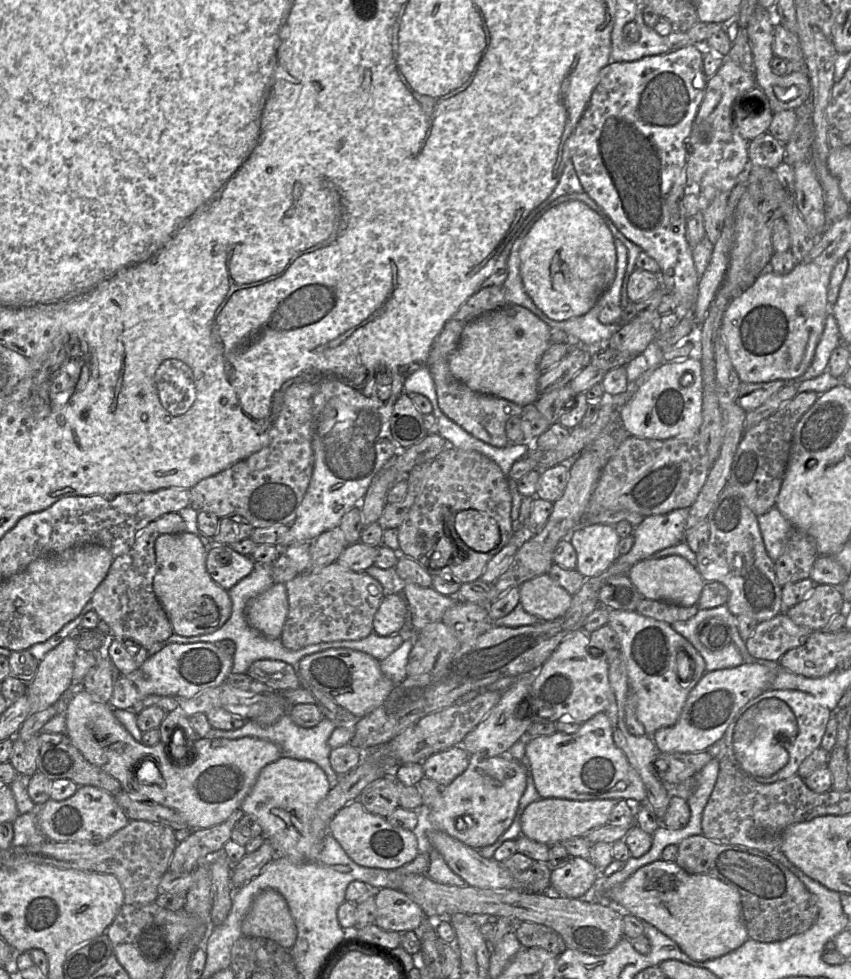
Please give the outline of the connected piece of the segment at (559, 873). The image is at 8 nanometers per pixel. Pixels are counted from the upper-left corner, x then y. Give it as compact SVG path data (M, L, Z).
M571 857L564 865L552 868L551 887L561 898L582 899L593 892L600 875L589 859Z

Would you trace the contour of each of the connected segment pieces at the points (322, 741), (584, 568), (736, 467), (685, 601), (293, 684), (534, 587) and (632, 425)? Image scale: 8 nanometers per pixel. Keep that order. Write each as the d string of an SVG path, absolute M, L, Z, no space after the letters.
M285 714L276 723L270 726L262 726L253 720L246 720L245 724L236 730L228 731L211 728L205 738L237 739L252 737L272 742L279 747L282 757L307 760L317 764L326 774L331 789L339 782L339 776L335 773L330 764L329 756L332 748L328 744L328 740L336 728L336 725L325 717L314 727L303 728L296 725L289 714Z
M613 525L578 526L569 536L577 554L576 570L586 579L602 574L619 557L620 537Z
M815 391L797 393L772 415L744 431L731 465L728 485L737 490L755 515L765 514L775 507L788 464L794 429L818 395Z
M671 555L659 559L644 559L628 572L628 577L644 599L668 602L684 607L697 605L706 581L687 559Z
M278 660L255 661L246 674L253 680L265 684L274 692L293 691L299 685L296 667Z
M549 574L526 581L519 591L524 610L540 620L550 621L563 616L572 602L572 596Z
M688 357L649 369L647 378L620 408L625 428L631 436L647 439L691 438L698 434L703 416L701 362Z

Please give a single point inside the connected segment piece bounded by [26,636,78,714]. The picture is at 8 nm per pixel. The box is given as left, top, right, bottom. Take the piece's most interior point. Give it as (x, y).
(54, 675)

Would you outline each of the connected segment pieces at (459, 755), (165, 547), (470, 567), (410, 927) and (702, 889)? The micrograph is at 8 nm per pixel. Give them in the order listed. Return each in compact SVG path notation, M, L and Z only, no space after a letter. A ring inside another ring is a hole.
M462 746L436 753L422 762L424 776L444 788L469 766L470 754Z
M190 532L164 534L154 544L156 574L153 591L165 611L174 634L191 637L210 634L220 629L229 619L232 602L228 591L210 577L206 569L207 549Z
M450 446L425 463L428 463L425 483L397 529L401 556L415 560L431 576L449 574L452 581L460 584L477 581L487 563L509 543L516 528L511 519L509 478L487 456ZM467 509L484 512L497 522L501 540L490 552L476 552L459 537L455 529L456 515Z
M374 890L374 898L375 924L385 931L414 932L427 918L421 907L400 890Z
M658 860L648 864L612 888L606 897L607 901L594 901L613 905L653 925L695 961L720 958L749 939L738 892L715 877L689 874L676 862Z

